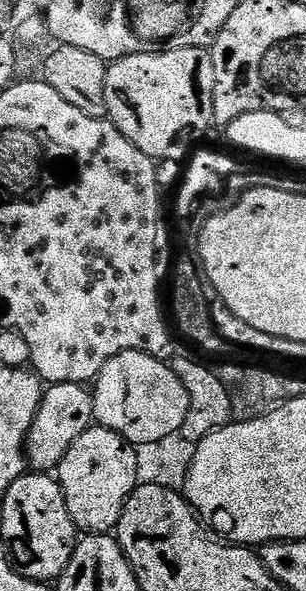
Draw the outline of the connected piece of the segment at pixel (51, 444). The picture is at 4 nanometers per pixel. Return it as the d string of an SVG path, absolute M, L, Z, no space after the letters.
M65 381L50 385L42 394L42 402L32 419L32 427L26 436L26 459L35 470L50 471L62 462L68 447L96 421L94 398L85 384Z

